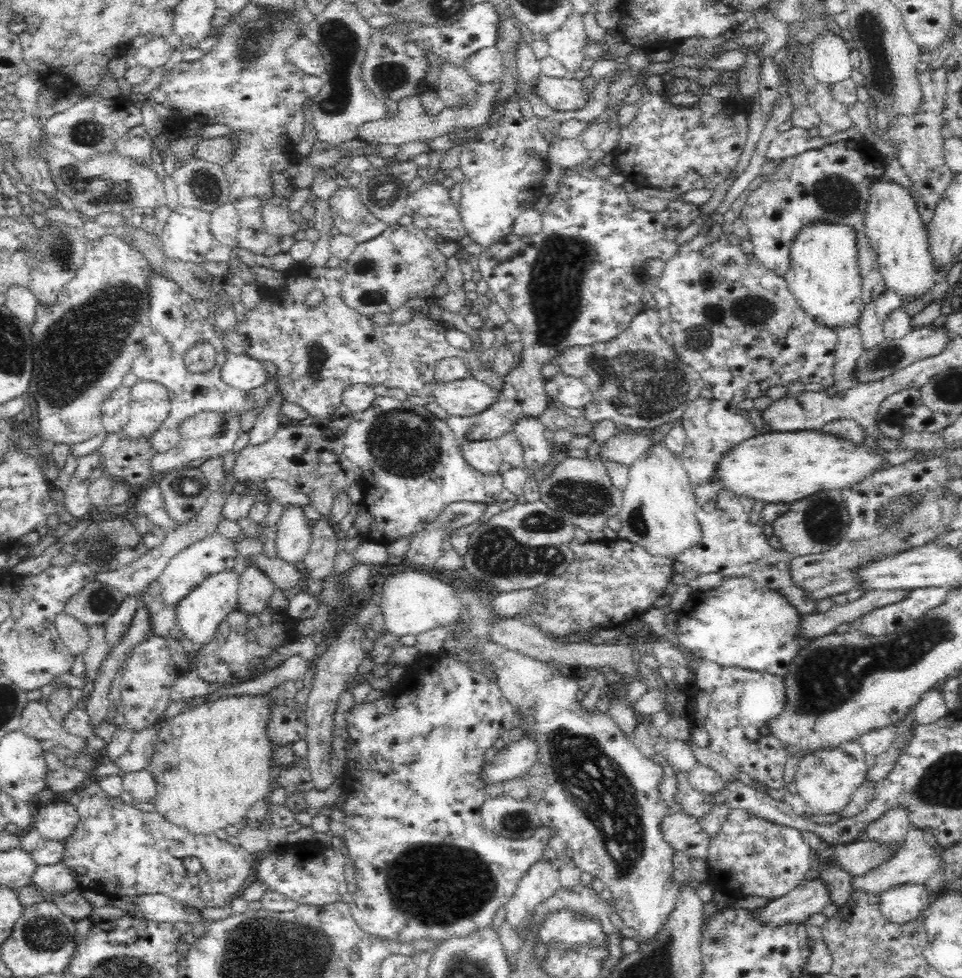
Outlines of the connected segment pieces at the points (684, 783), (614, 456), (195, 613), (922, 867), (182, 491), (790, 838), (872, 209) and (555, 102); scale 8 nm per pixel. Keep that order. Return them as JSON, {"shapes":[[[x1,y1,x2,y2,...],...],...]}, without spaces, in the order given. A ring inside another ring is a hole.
{"shapes":[[[675,772,675,776,677,778,675,801,680,802,681,811,684,815,700,819,707,816,711,812,710,810,712,810,713,806,712,803,710,803,710,800,712,800,713,794,698,791,698,789,690,785,690,783,688,783,688,774,689,772]],[[622,431,604,441,599,454,604,462,612,460,630,466,643,456,650,446,654,446,654,443,648,433,629,434]],[[230,570,218,572,202,581,194,590,191,590,175,606,177,614,177,625,183,635,200,647,208,644,214,638,214,632,218,630,219,624,237,608,239,589,239,576]],[[912,828,905,837,904,844,895,852,894,856,870,869,866,874,851,877,852,890,879,895,881,892,886,892,886,890,900,884,924,885,928,878,936,874,939,866,945,864,945,861,924,841,923,836,923,830]],[[178,467,164,473,156,484,164,497,166,513,174,525,192,520,210,497,207,478,199,467]],[[742,808,732,809,727,820,722,824,720,832,711,840,707,850,708,882,715,890,726,896,738,898,745,896,760,896,770,900,784,896,806,878,812,868,812,849,804,841,802,832,796,828,789,828,768,820,750,815]],[[880,176,870,186,870,190,871,200,865,215,867,238,872,249,876,251,879,272,885,286,895,290,900,296,907,296,902,308,910,306,939,281,937,268,930,254,927,228,910,189,900,186,886,176]],[[543,73,536,80,532,92,547,102,553,111,566,112,584,108,586,89,582,80,569,76,556,78]]]}

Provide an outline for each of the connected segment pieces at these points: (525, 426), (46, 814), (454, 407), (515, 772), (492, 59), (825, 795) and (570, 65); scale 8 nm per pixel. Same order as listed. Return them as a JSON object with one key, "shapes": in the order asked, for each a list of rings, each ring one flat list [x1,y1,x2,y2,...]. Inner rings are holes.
{"shapes":[[[538,417,519,418,513,426,523,448,524,466,529,466,536,475,542,473,545,462,554,454,544,434,545,429]],[[51,803,38,805,33,825,45,840,64,840,74,833,79,822,77,806,71,803]],[[470,376,452,382,434,383,435,401,448,416,471,417,484,412,496,402,501,390]],[[526,732,522,740,512,742,500,750,492,762,482,768,482,781,486,785,503,782,522,776,529,777,532,769,538,765,538,744]],[[494,45,482,48,466,58,464,62,466,72,479,84,496,82,504,72,502,53]],[[858,741,844,742,832,750,818,750,803,756,797,764,793,782,797,794,810,806,812,815,840,813,850,802,854,791,866,779,867,770,865,751]],[[573,12,571,16,549,35,544,36,549,44,549,54,555,58,570,74,578,71,585,62,582,54,588,36,584,29,584,16]]]}

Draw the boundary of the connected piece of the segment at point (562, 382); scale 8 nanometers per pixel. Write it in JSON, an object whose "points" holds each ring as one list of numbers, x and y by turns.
{"points":[[558,373,544,382,546,394,560,400,565,408,585,408,592,400,592,392,582,380]]}

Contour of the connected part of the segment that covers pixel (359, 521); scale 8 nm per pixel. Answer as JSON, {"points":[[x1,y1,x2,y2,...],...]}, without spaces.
{"points":[[376,397,372,406,360,413,355,413,343,434,344,452,347,458,362,471,364,495,357,504,358,511,352,524,358,530,361,541,372,541,387,546,398,538,414,538,417,532,434,522,445,506,453,502,480,502,487,504,486,510,475,523,451,530,449,541,456,554,464,557,469,538,482,523,486,523,499,512,512,508,519,496,510,493,503,485,503,476,498,473,482,474,470,467,460,451,460,442,454,436,446,419,437,418,424,405,410,403,407,399,400,401,393,397]]}

